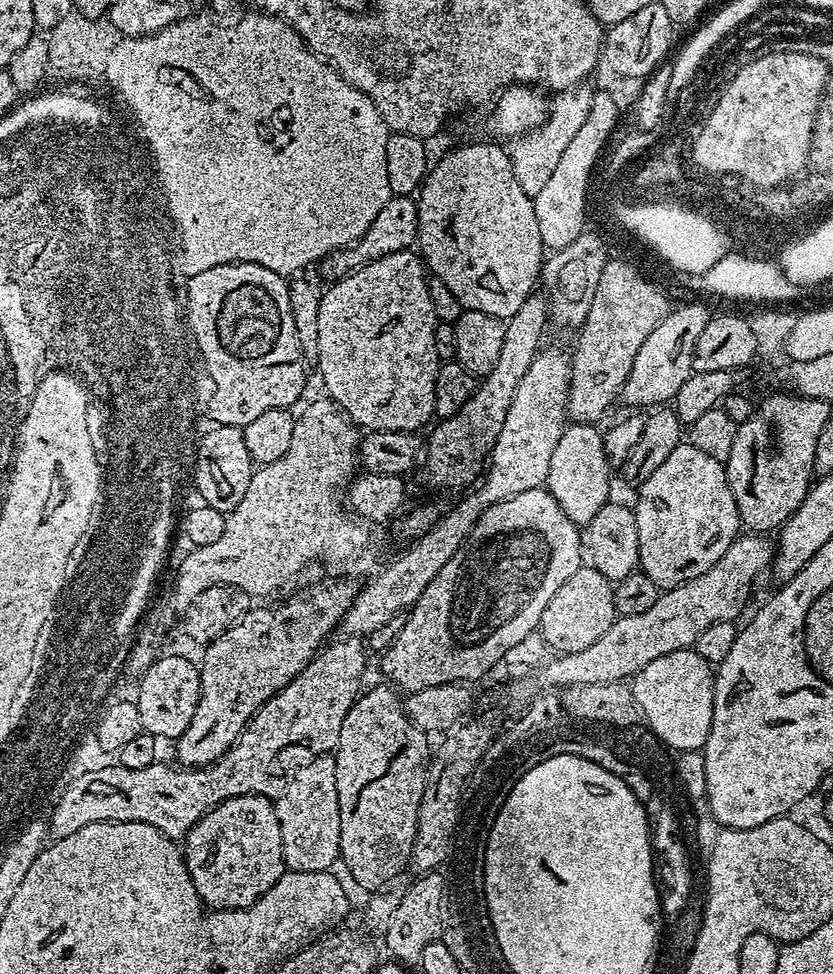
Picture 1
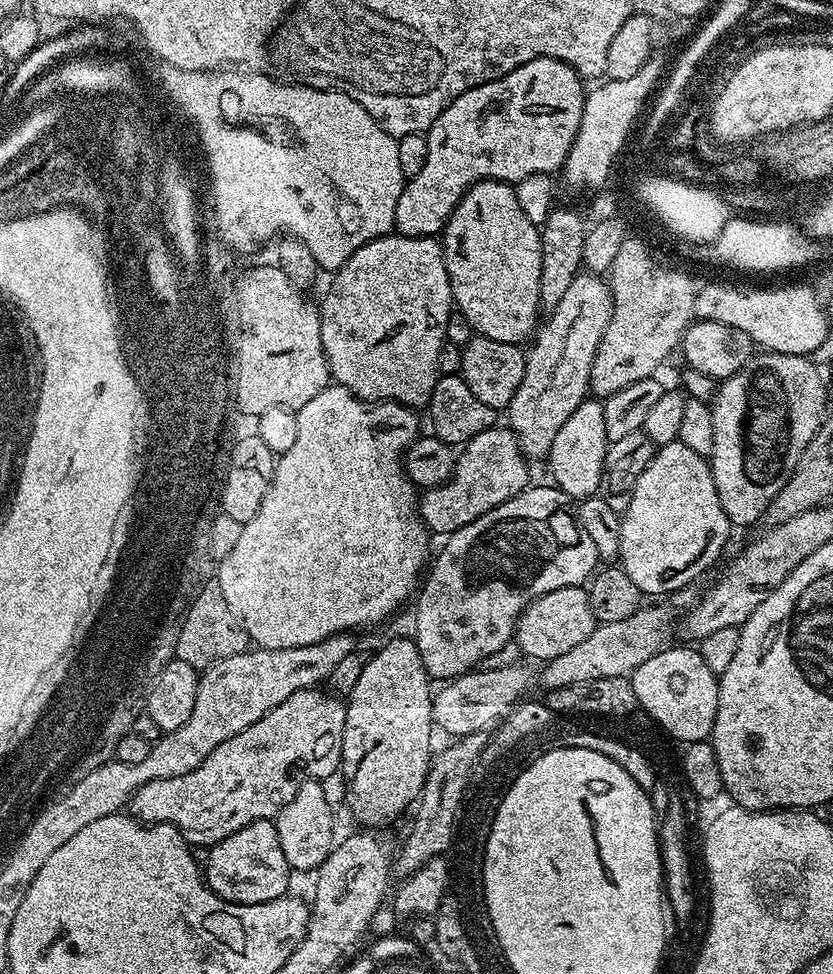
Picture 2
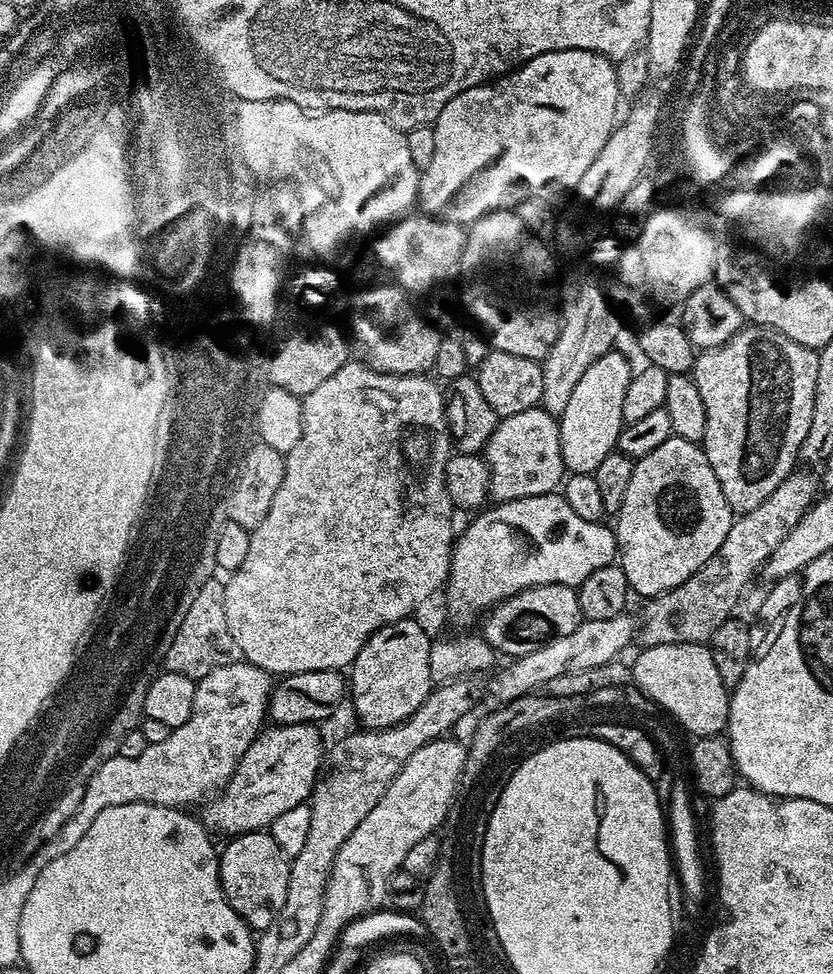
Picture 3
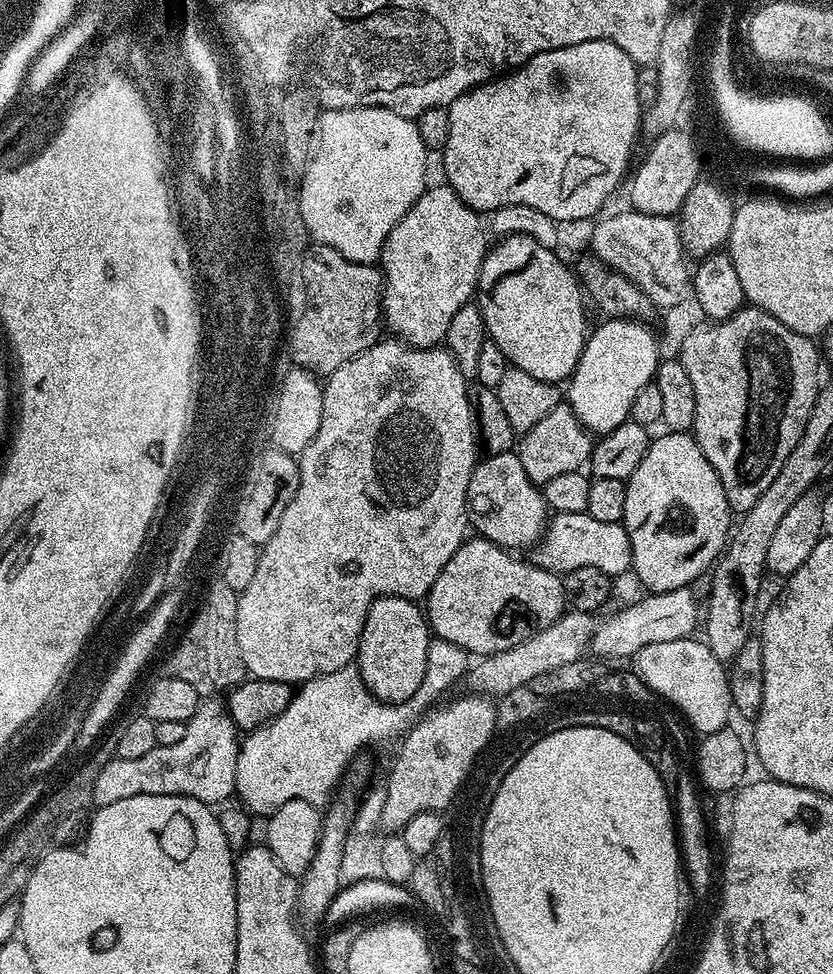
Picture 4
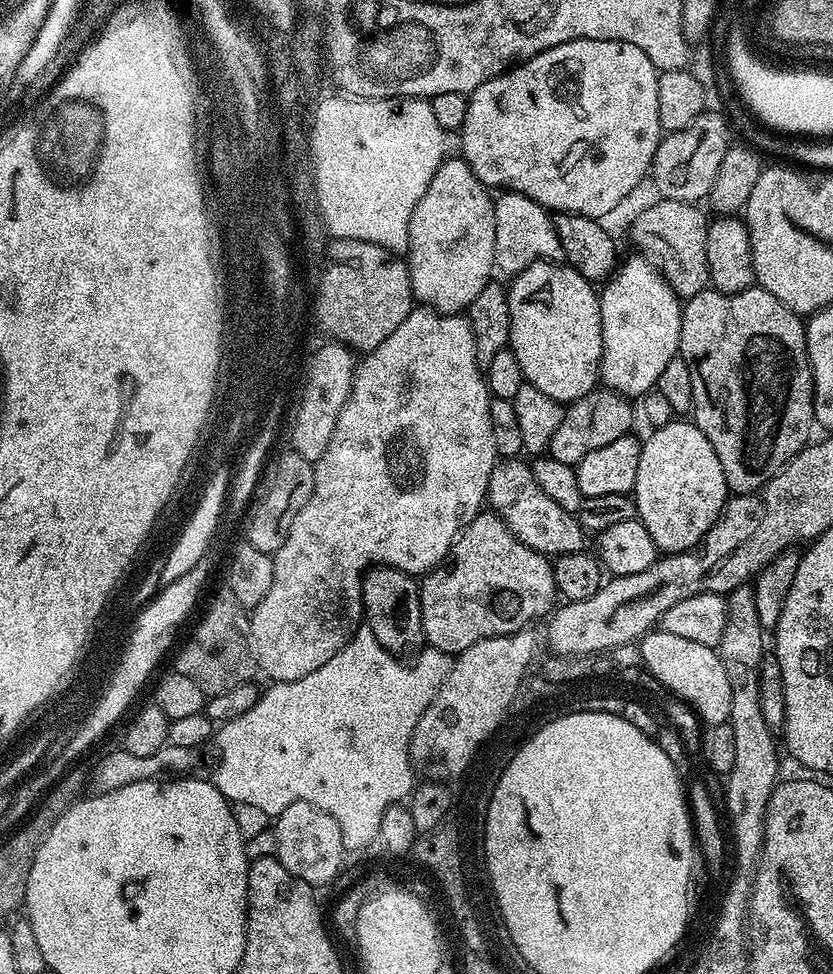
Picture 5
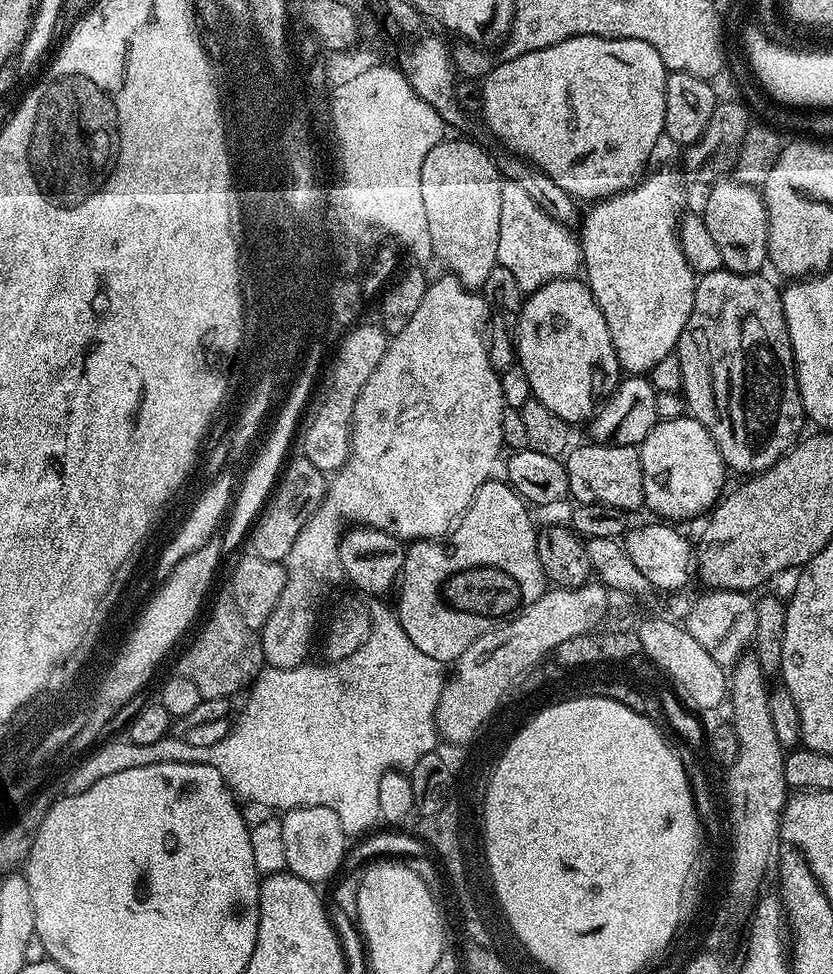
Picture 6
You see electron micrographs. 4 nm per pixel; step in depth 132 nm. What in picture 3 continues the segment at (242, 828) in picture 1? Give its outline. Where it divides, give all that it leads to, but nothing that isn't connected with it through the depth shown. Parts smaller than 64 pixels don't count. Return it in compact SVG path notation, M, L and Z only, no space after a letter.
M271 831L243 832L241 836L233 836L227 841L228 845L222 848L220 858L220 885L224 897L230 902L234 911L248 923L253 930L263 930L272 925L276 915L282 910L282 902L286 902L286 886L290 886L289 857L284 855L282 846L274 842Z

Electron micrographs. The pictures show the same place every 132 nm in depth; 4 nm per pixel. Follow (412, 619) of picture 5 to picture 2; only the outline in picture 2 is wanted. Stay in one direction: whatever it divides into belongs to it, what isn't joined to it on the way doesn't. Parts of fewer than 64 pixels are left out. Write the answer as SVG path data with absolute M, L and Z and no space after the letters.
M413 639L408 640L388 640L376 653L368 656L366 666L362 670L362 675L358 678L354 690L346 698L346 726L342 734L342 750L340 751L340 767L339 771L344 772L344 780L348 783L348 808L352 811L354 819L368 830L380 830L376 828L384 828L387 824L392 824L404 811L417 803L420 791L424 788L424 780L428 776L428 767L431 766L434 759L434 747L432 748L432 732L434 733L434 725L432 723L432 698L433 689L428 689L430 677L420 665L420 655L416 650L416 644Z

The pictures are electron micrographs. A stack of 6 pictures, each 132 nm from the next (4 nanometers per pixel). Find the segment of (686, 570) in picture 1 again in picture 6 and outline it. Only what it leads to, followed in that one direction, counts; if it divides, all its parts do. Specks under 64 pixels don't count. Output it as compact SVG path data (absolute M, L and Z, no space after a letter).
M684 415L682 418L674 418L673 420L660 420L654 430L650 430L650 434L646 434L646 438L639 444L638 451L640 461L642 462L642 490L644 491L644 504L652 512L657 512L657 517L663 518L668 522L677 522L676 520L692 520L695 516L700 516L709 511L721 499L724 488L724 472L726 473L726 465L722 454L718 450L718 446L714 442L714 438L710 438L710 430L706 430L706 426L702 426L702 422L693 420L691 415Z

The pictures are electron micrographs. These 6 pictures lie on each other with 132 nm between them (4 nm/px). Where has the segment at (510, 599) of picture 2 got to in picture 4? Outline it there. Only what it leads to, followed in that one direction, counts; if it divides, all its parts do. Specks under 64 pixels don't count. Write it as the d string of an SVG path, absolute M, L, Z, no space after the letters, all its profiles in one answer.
M587 512L578 514L555 513L549 519L543 536L535 545L535 563L547 572L563 574L570 570L578 570L578 566L594 566L607 576L619 578L632 567L632 550L630 538L626 534L623 523L611 524L598 522L590 518Z

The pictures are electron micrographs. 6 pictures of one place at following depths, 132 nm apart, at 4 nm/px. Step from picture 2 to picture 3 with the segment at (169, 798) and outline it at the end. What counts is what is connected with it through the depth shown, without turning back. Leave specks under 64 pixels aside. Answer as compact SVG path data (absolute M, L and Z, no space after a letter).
M312 722L265 727L250 742L250 750L242 754L226 787L199 809L204 827L213 833L225 832L228 838L243 832L259 832L271 826L274 818L286 814L286 810L305 803L312 795L326 755L326 743L316 728L319 727Z

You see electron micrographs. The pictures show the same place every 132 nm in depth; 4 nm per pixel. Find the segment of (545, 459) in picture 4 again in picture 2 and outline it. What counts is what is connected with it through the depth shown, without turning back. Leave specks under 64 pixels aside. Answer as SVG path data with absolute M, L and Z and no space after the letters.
M493 426L482 430L482 434L459 449L448 481L419 493L419 518L432 534L451 534L462 530L462 526L470 526L470 522L482 518L482 514L502 506L502 502L511 500L529 487L528 467L529 461L521 452L520 443L516 441L511 428Z

